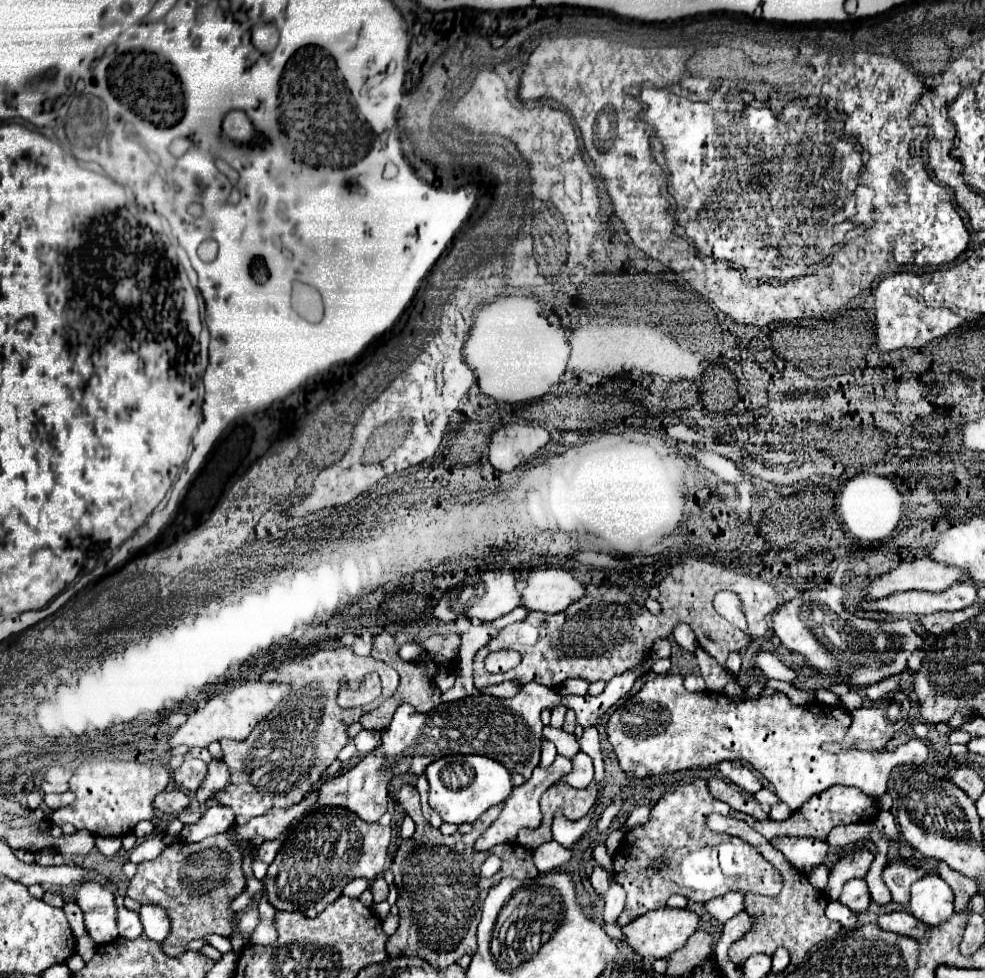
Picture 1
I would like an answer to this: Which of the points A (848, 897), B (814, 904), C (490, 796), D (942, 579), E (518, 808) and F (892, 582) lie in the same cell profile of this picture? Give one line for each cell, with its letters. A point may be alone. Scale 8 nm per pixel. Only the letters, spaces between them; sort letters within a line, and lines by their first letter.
A
B
C
D F
E

